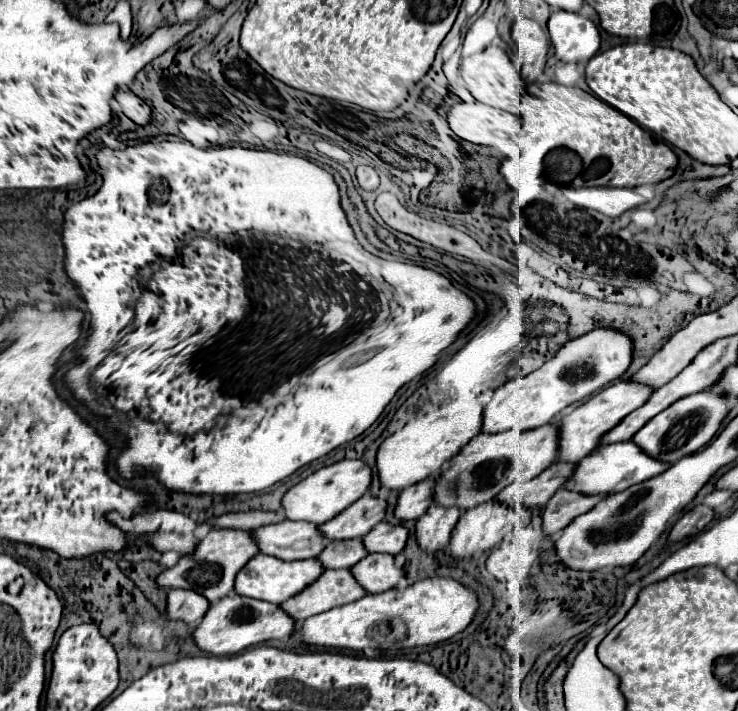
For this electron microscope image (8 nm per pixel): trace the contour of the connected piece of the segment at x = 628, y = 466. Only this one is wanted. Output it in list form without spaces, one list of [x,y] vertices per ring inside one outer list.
[[[627,440],[623,444],[607,444],[607,446],[597,446],[591,454],[587,454],[575,474],[571,476],[571,480],[563,486],[563,488],[569,488],[569,490],[577,490],[577,492],[583,492],[583,494],[601,494],[601,492],[621,492],[633,484],[639,484],[643,480],[649,480],[649,478],[655,478],[659,476],[661,472],[665,472],[671,464],[667,462],[661,462],[661,460],[655,460],[651,456],[647,456],[641,448],[637,448],[635,442]]]

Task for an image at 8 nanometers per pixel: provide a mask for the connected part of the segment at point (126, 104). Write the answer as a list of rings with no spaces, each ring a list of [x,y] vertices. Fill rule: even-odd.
[[[119,88],[119,92],[115,92],[115,100],[119,102],[123,114],[129,116],[135,124],[145,126],[151,120],[151,108],[129,88]]]

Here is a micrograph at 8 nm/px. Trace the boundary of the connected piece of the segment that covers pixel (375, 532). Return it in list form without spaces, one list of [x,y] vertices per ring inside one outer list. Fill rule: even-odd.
[[[381,522],[367,536],[363,536],[363,544],[367,552],[383,552],[397,556],[405,548],[407,538],[409,538],[409,530],[405,526]]]

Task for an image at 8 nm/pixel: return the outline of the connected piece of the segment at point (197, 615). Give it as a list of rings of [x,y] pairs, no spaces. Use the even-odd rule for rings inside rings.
[[[171,588],[167,592],[167,618],[183,620],[187,624],[201,620],[207,614],[209,602],[207,598],[199,596],[199,592],[187,592]]]

